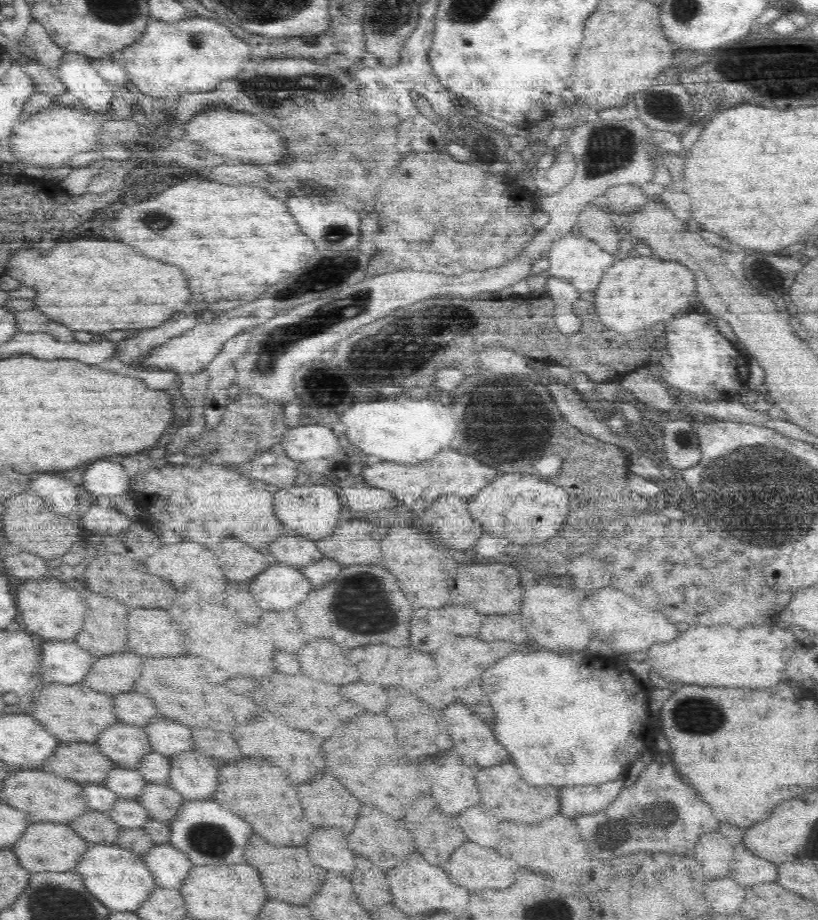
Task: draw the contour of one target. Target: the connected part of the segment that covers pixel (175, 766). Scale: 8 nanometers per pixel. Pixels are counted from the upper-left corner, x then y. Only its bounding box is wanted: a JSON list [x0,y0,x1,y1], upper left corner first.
[166,751,218,801]

